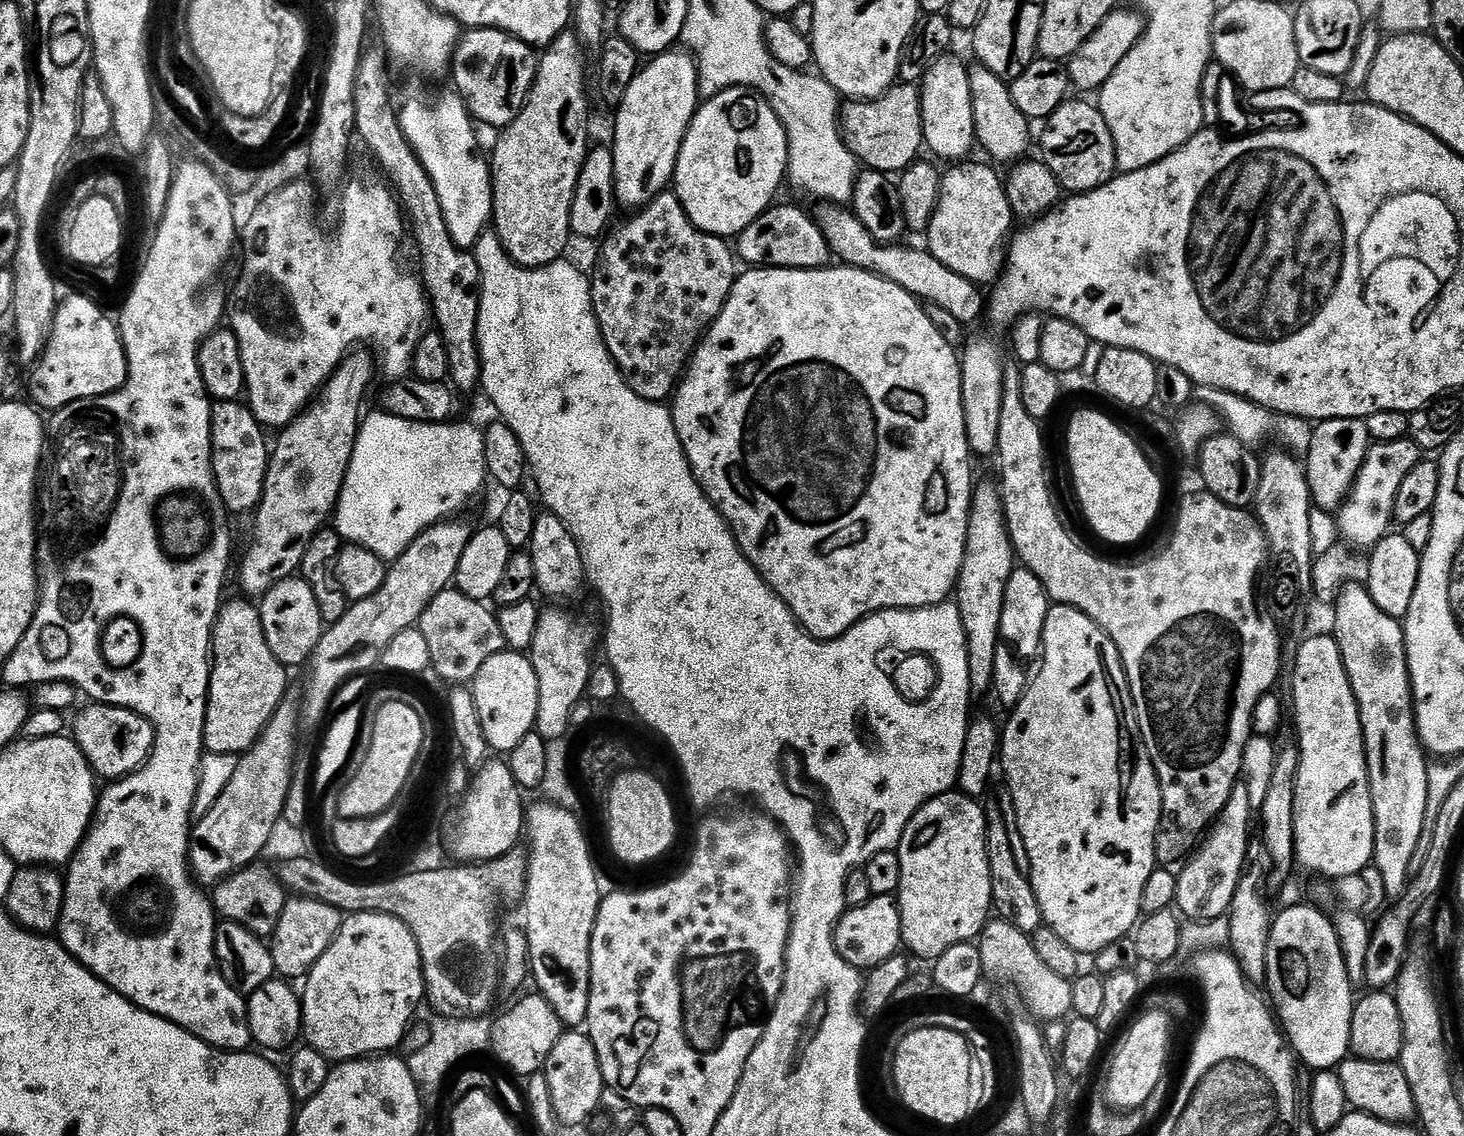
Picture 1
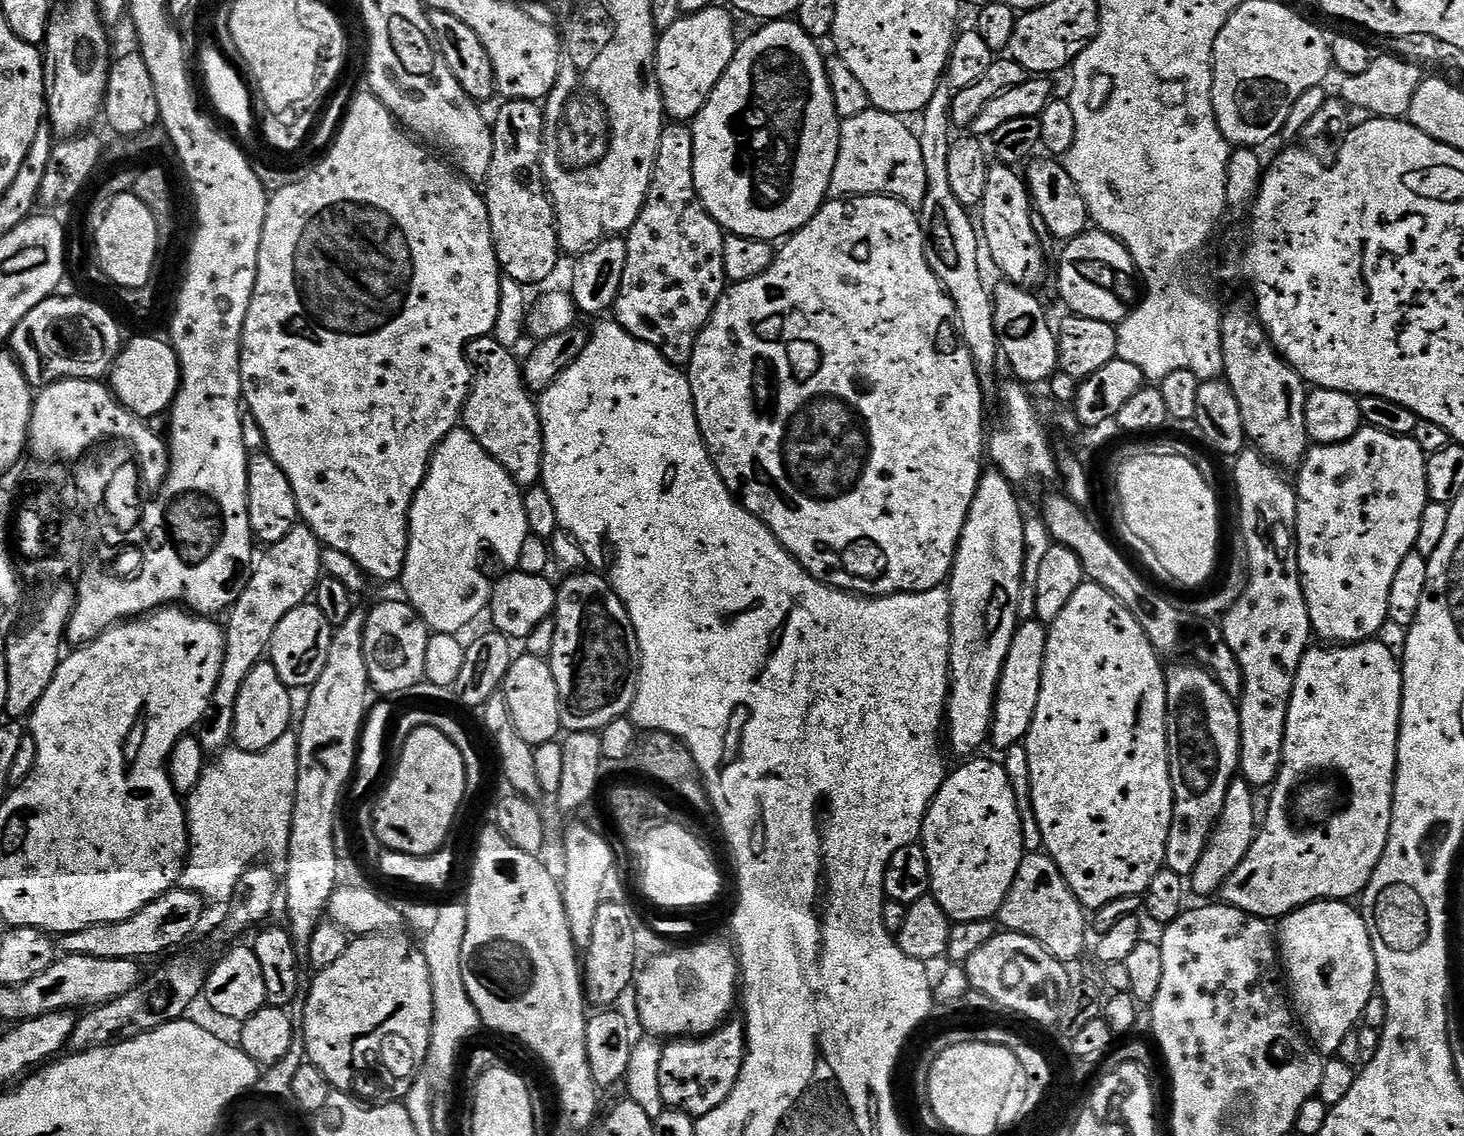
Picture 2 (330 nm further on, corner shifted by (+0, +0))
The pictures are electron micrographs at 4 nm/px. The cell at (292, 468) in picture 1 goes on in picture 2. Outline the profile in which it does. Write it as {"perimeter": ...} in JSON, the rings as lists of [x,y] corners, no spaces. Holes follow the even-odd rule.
{"perimeter":[[[303,522],[297,523],[290,534],[282,538],[282,542],[271,545],[265,552],[268,553],[261,560],[259,557],[255,561],[245,583],[244,593],[236,597],[236,603],[226,616],[228,624],[226,623],[222,674],[214,686],[207,717],[198,732],[200,745],[208,754],[219,754],[233,743],[234,714],[242,682],[246,682],[250,670],[254,670],[254,666],[265,659],[278,622],[282,622],[290,610],[305,603],[315,593],[316,583],[322,575],[324,553],[320,539]]]}

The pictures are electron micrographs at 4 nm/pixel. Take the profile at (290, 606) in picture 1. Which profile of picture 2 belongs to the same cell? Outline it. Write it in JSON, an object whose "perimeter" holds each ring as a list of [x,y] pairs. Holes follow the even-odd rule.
{"perimeter":[[[315,602],[300,604],[294,610],[290,610],[290,614],[282,618],[282,622],[278,622],[278,627],[274,629],[274,638],[268,644],[267,655],[274,670],[278,670],[278,678],[282,678],[287,688],[308,690],[316,683],[330,654],[333,631],[334,626],[326,622],[326,614],[318,610]]]}

